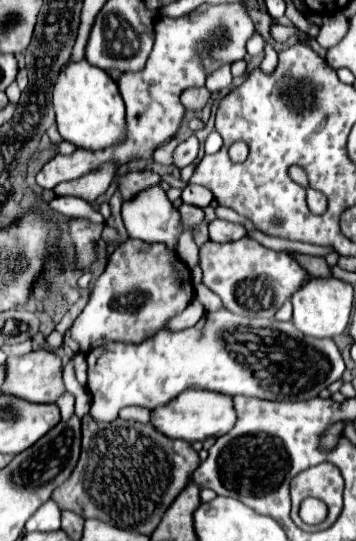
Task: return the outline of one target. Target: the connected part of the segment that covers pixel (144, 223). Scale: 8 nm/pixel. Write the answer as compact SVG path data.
M150 186L132 200L124 200L122 220L130 238L164 242L168 248L176 250L176 240L180 236L180 214L170 204L164 188Z

